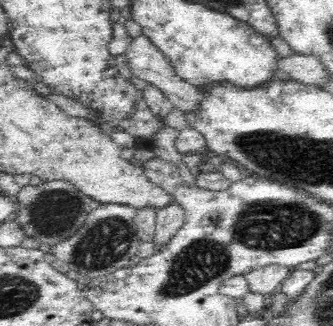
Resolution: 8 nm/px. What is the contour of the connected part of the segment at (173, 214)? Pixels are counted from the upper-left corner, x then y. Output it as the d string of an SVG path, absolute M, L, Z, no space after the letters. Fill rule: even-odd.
M172 204L171 207L156 213L155 232L152 239L156 252L164 250L172 242L174 236L178 235L185 224L184 217L184 210L178 204Z

